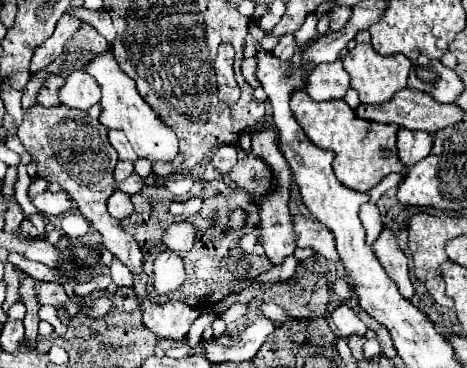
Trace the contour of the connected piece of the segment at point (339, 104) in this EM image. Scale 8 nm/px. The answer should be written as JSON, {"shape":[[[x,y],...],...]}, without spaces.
{"shape":[[[298,90],[290,98],[290,106],[296,122],[302,126],[306,136],[318,148],[332,150],[336,178],[356,192],[368,192],[390,172],[404,172],[404,164],[396,152],[396,132],[400,126],[386,126],[378,122],[366,122],[358,118],[344,100],[314,102],[306,90]]]}

